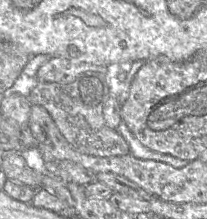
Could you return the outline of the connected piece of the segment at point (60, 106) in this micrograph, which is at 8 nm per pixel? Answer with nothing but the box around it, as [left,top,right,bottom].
[27,71,130,156]

